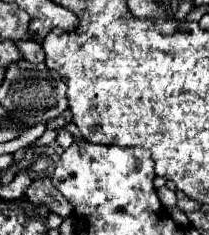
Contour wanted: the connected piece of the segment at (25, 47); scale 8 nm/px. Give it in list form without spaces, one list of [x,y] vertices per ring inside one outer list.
[[[20,41],[18,47],[20,47],[20,53],[24,53],[24,59],[28,59],[30,63],[42,63],[44,61],[44,49],[40,47],[40,43]]]

